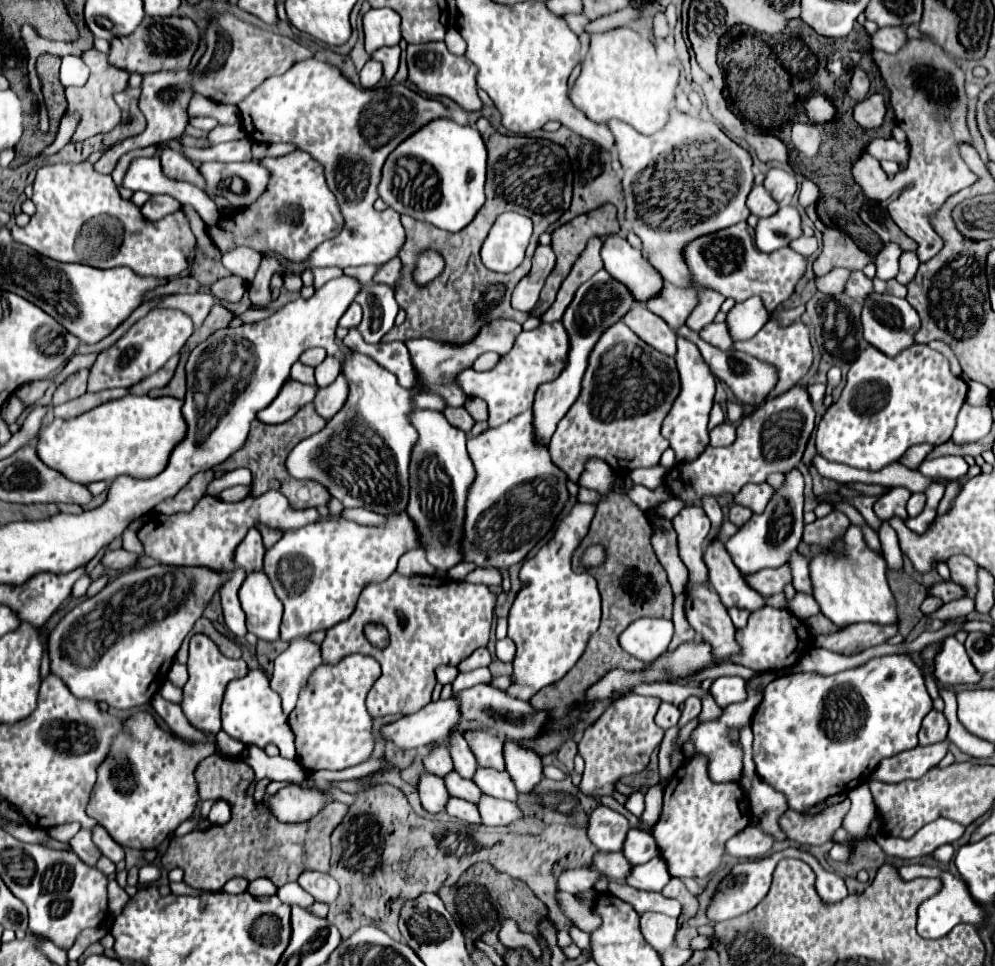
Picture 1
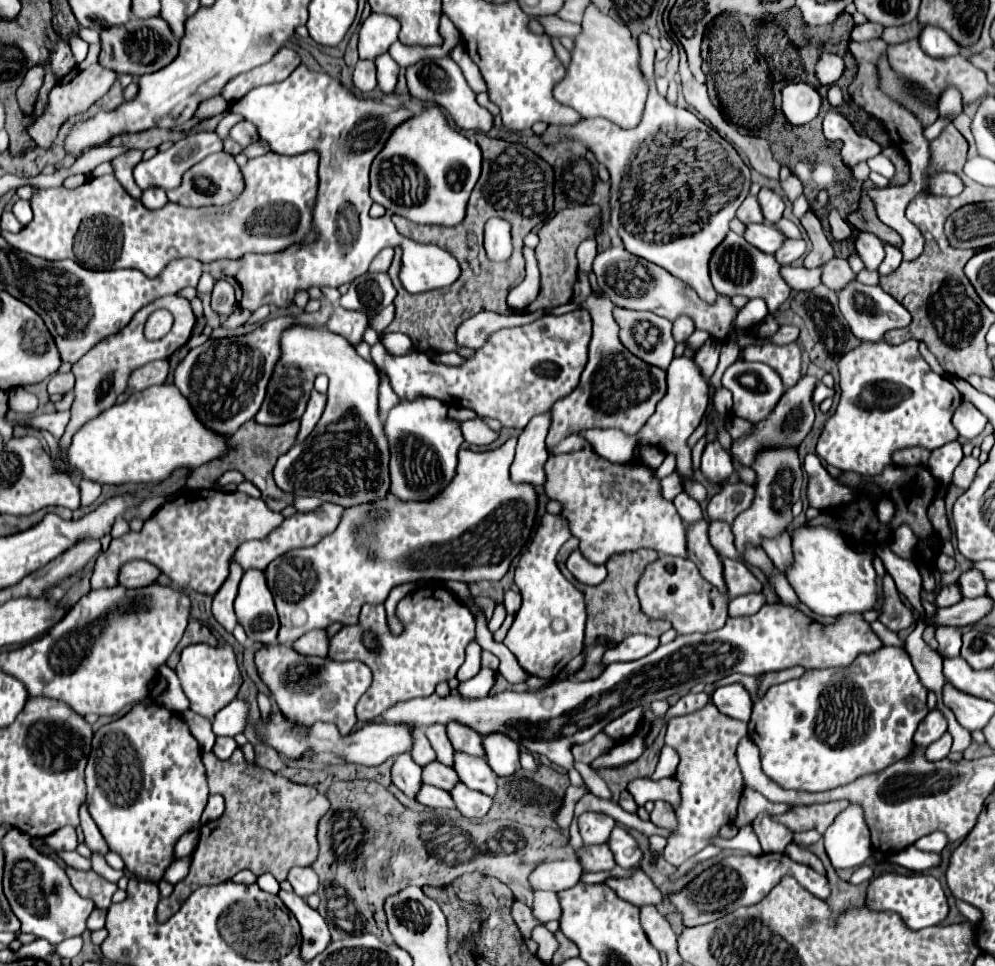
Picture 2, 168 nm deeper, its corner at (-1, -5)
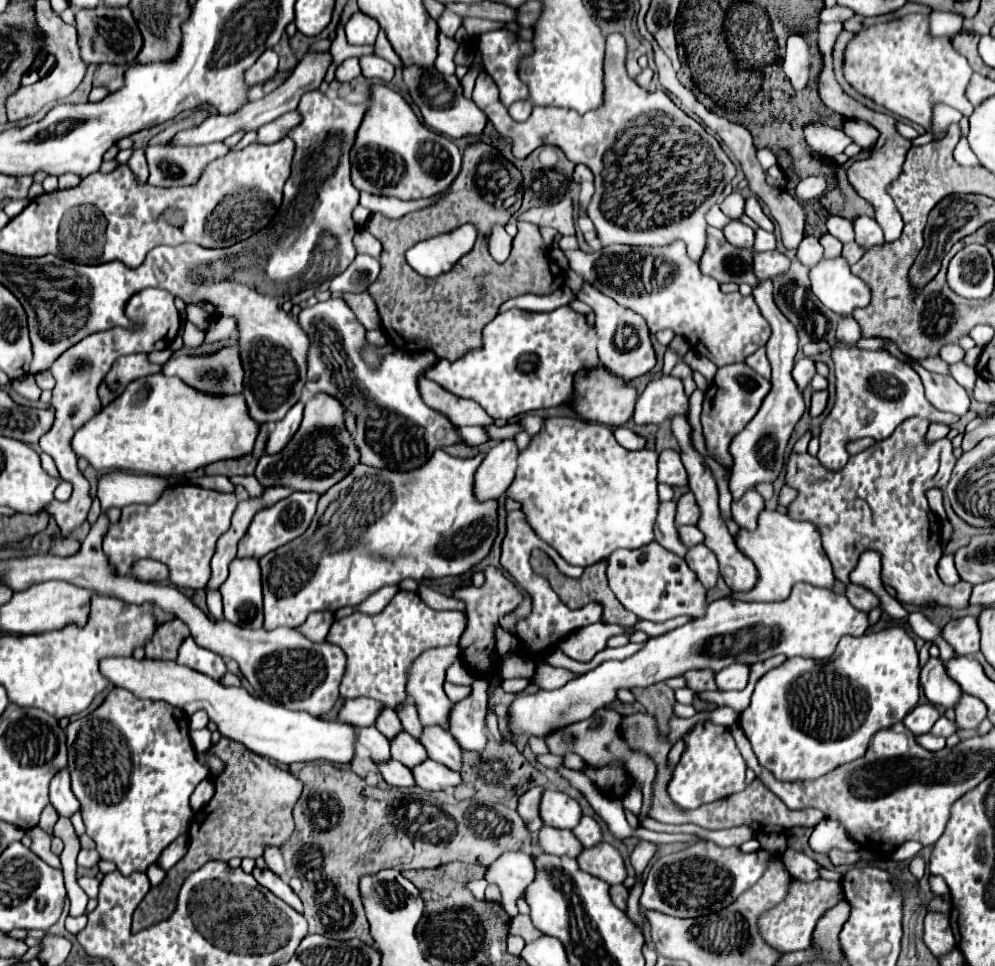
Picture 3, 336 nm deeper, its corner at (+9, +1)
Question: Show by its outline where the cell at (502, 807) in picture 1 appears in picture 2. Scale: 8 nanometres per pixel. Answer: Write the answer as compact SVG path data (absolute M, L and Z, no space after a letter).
M463 782L457 784L453 790L451 790L451 796L457 804L457 810L465 816L465 818L483 818L487 816L487 812L491 810L491 798L485 796L483 792L477 792L477 790L471 790L467 788Z

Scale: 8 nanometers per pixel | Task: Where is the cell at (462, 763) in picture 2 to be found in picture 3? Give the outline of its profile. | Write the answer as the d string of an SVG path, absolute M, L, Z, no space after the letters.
M425 726L423 738L419 738L423 748L427 750L427 756L439 764L445 764L451 770L461 768L461 746L455 742L455 738L443 730L441 726Z

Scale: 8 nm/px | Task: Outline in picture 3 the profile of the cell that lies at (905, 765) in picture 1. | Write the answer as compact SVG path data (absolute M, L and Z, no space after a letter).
M941 716L937 722L935 722L935 726L931 728L931 734L933 736L951 736L955 732L955 722L953 720L947 720L945 716Z

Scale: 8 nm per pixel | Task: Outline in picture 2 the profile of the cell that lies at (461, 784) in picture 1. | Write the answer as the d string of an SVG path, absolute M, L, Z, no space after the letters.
M431 762L423 768L423 780L425 784L431 784L431 786L437 786L437 788L443 788L449 792L449 788L453 788L453 784L459 784L459 776L457 772L453 772L453 768L441 764L441 762Z

